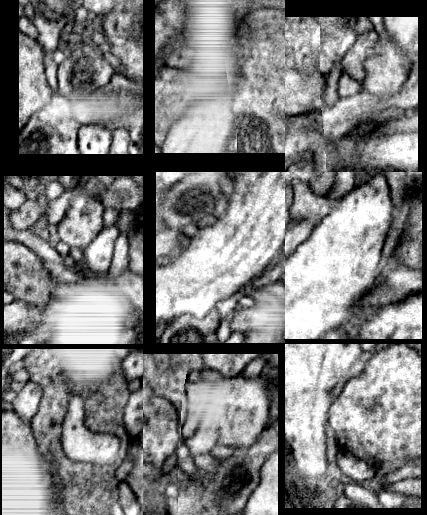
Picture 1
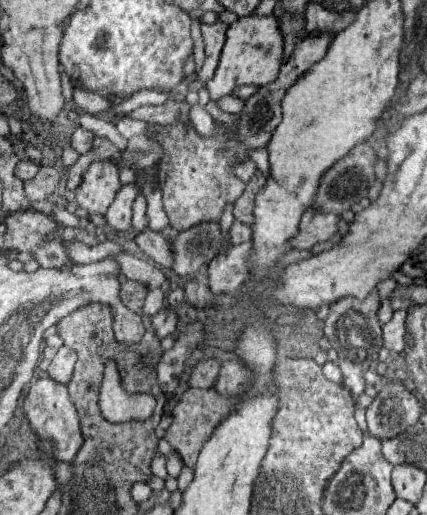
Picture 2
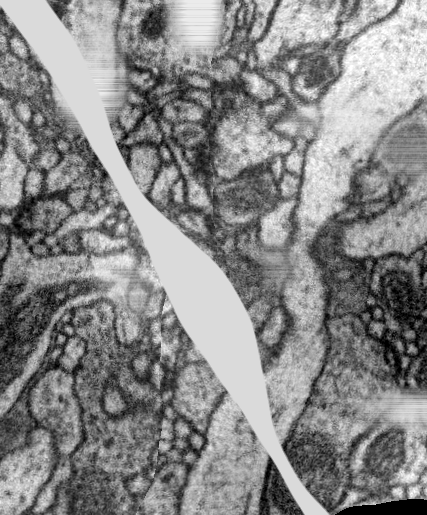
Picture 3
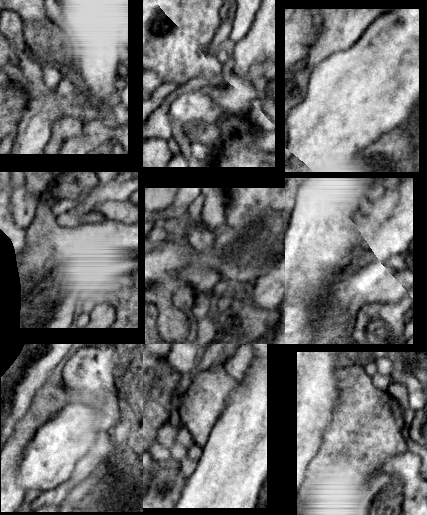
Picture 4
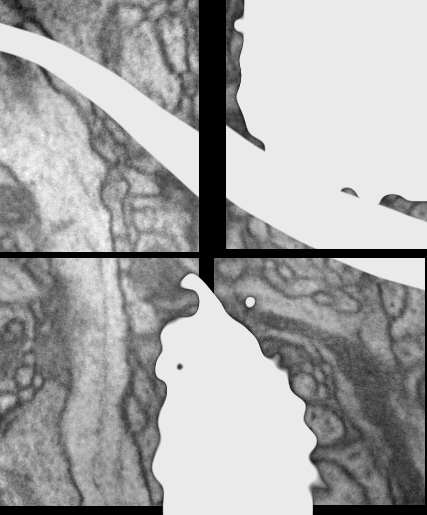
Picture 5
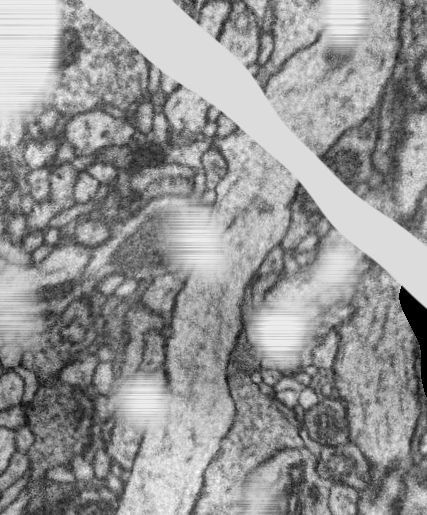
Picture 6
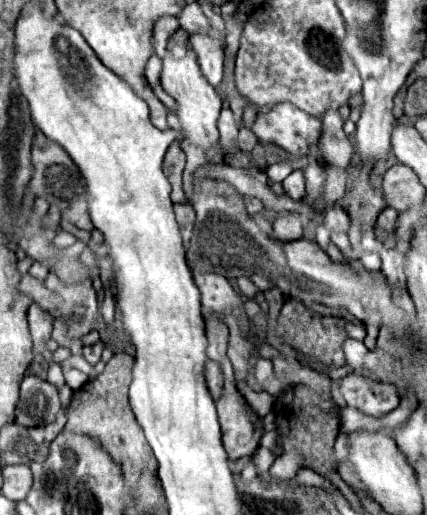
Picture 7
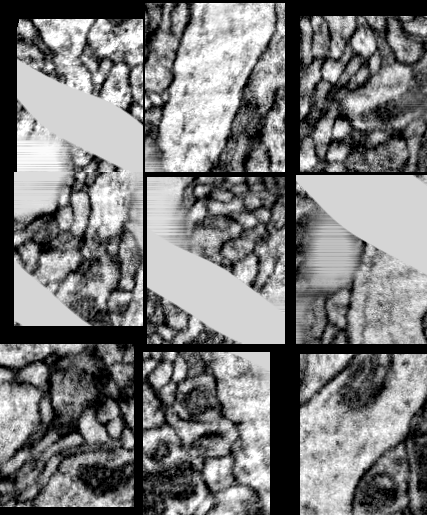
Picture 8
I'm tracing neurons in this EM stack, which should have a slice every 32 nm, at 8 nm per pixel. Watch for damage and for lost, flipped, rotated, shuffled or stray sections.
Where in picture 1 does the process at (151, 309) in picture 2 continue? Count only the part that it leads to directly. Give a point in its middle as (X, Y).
(127, 337)

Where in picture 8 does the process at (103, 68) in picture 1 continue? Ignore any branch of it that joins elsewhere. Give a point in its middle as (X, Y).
(196, 402)

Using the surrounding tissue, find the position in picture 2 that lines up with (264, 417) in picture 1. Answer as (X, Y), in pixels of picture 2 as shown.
(281, 52)

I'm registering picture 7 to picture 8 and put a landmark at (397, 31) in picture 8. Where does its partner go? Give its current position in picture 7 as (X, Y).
(302, 208)

